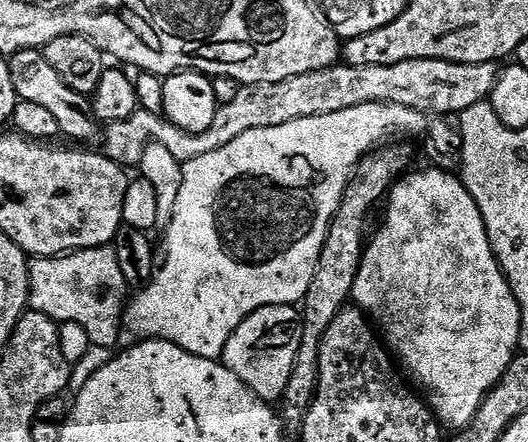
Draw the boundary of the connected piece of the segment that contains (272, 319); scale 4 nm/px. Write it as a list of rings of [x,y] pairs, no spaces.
[[[295,306],[264,307],[248,315],[248,319],[236,327],[232,339],[228,339],[221,360],[261,401],[278,403],[292,376],[292,366],[296,364],[296,351],[300,351],[301,338],[302,314]]]

